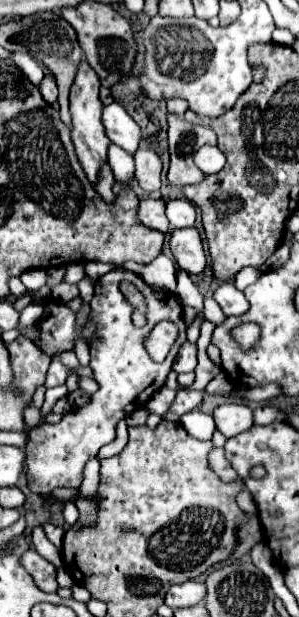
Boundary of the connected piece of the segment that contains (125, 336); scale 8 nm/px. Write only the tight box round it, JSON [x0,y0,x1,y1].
[27,270,187,494]

